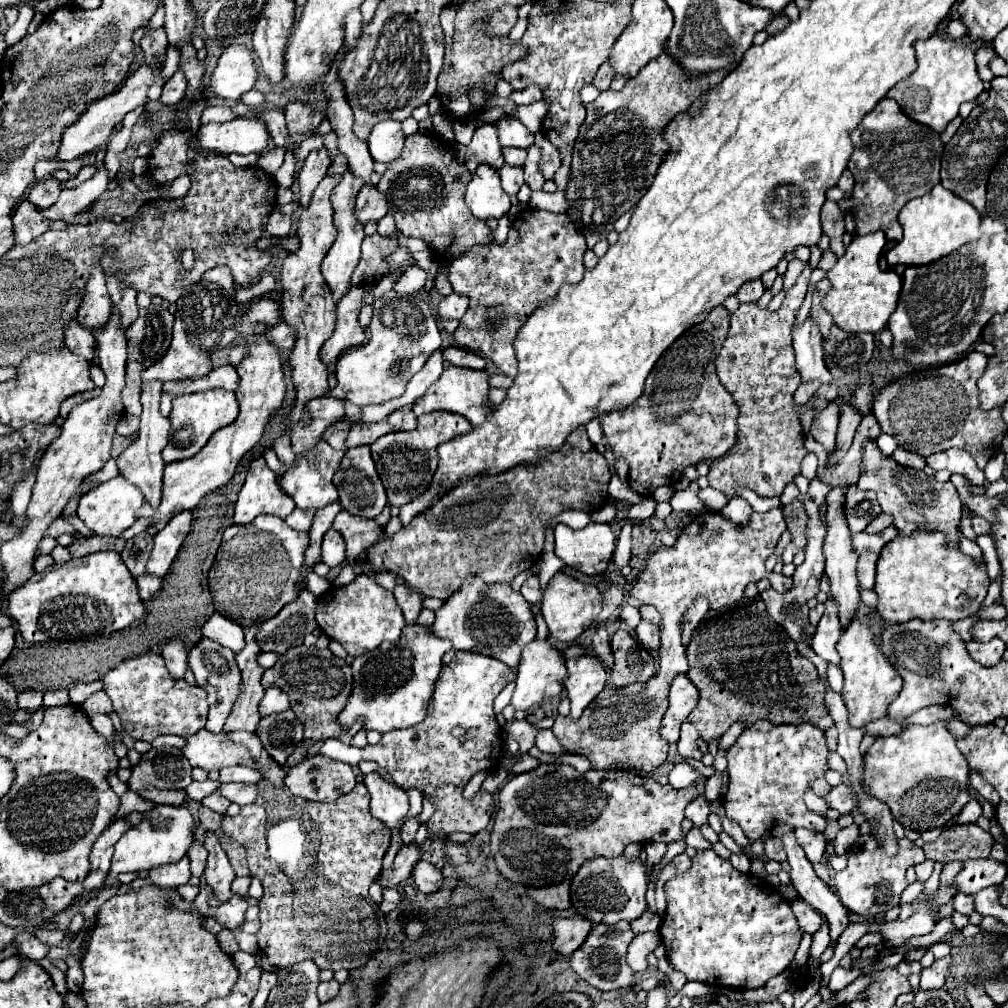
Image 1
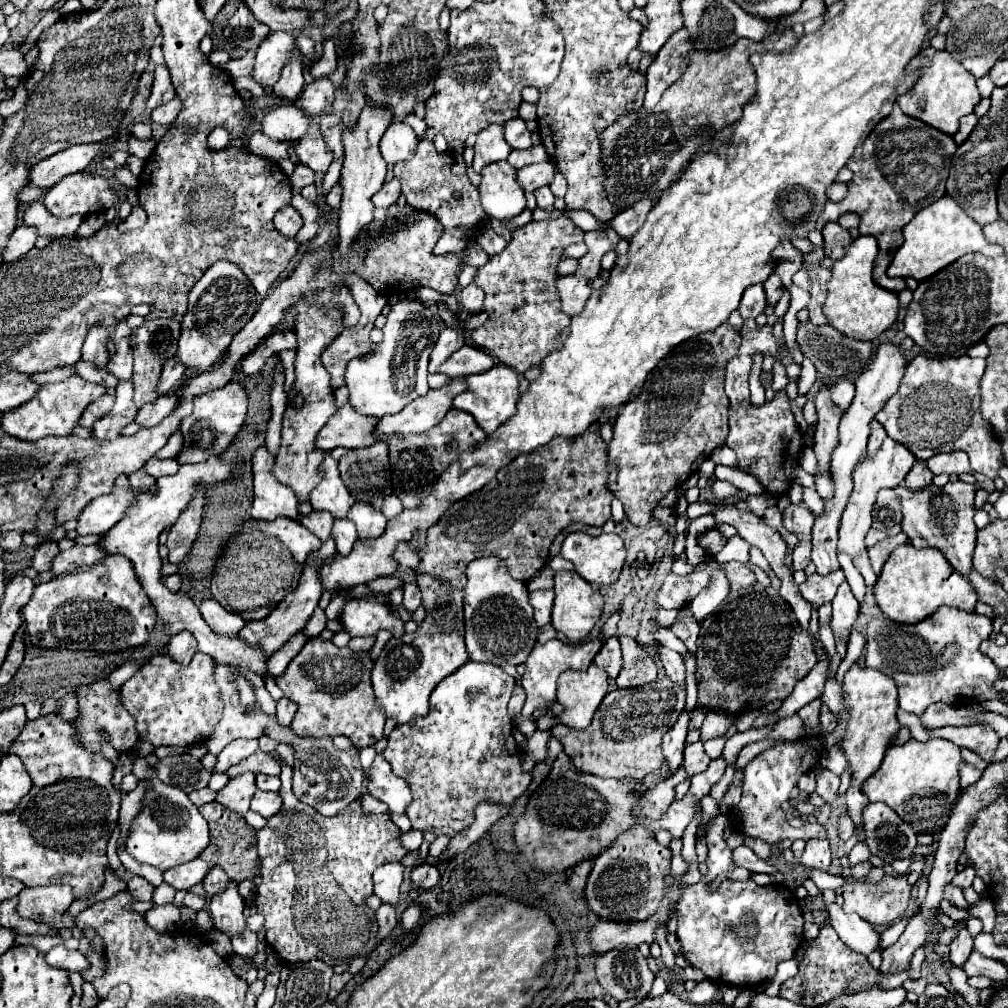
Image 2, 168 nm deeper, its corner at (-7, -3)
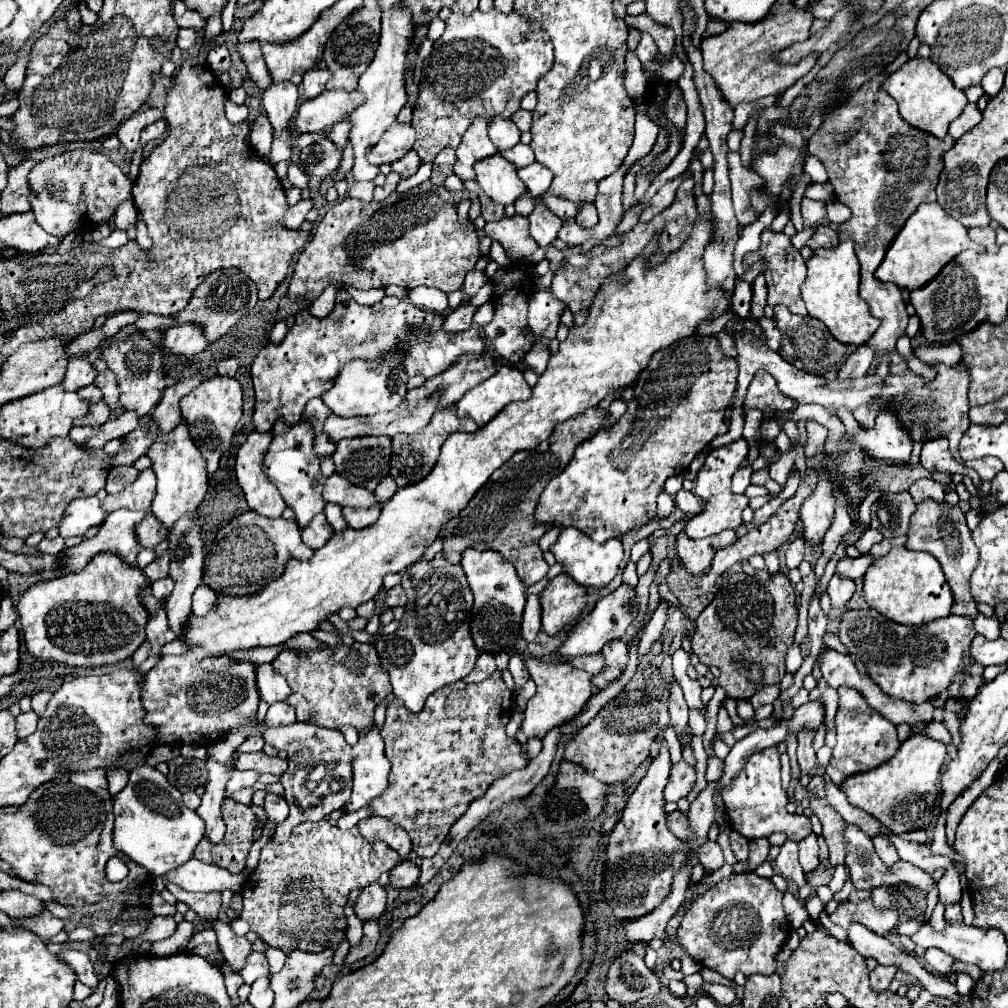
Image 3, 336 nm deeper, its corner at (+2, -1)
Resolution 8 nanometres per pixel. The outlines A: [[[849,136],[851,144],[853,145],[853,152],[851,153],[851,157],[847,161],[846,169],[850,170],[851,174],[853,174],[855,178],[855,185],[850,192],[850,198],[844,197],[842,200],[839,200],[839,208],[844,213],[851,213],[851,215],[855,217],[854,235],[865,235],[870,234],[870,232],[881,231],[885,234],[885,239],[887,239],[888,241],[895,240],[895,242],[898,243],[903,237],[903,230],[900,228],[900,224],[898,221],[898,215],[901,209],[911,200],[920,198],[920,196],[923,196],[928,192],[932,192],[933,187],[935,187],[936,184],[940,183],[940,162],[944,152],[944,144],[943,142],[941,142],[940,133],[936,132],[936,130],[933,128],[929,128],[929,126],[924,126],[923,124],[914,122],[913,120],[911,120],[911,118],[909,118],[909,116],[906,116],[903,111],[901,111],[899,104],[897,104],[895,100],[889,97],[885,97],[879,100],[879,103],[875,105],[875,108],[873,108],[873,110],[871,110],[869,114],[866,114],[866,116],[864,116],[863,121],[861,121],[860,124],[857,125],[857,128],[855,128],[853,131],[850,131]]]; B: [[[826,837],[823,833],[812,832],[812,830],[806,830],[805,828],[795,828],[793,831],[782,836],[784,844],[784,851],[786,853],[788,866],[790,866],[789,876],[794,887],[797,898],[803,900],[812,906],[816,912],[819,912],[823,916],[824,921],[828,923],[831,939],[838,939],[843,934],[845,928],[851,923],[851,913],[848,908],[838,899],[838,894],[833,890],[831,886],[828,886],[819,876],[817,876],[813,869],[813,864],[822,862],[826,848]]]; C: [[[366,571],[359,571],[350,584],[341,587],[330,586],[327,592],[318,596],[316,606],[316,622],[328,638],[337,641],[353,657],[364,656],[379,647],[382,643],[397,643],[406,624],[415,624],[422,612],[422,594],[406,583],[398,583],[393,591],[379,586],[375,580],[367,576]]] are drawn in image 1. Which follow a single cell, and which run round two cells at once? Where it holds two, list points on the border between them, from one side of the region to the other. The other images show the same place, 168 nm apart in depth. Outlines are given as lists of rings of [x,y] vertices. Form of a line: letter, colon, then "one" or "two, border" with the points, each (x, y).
A: one
B: two, border (793, 830), (797, 843), (812, 865)
C: two, border (392, 591), (399, 607), (406, 623)

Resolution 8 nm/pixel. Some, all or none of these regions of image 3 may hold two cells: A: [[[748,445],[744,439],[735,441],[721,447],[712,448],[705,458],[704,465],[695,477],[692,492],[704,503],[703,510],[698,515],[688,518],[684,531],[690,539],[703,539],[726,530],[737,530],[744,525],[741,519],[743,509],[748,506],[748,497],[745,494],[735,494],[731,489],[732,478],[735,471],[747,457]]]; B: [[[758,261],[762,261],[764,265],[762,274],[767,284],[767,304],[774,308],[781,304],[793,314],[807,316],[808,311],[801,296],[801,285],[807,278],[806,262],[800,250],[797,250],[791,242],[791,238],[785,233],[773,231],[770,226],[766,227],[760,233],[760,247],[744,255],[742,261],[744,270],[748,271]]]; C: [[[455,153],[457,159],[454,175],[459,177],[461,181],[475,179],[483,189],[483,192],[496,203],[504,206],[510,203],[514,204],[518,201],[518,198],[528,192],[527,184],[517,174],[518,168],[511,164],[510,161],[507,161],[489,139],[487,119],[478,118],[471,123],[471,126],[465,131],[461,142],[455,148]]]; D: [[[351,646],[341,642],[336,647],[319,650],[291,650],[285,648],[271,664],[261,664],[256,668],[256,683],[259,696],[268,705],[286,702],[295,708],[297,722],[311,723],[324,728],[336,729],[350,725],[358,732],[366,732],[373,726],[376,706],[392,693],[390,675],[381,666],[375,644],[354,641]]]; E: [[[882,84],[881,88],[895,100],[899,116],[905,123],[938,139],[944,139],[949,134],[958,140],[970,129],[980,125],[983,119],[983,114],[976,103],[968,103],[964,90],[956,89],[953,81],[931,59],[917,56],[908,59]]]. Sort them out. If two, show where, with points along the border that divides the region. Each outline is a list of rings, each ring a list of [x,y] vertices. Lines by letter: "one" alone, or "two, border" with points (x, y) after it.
A: one
B: one
C: two, border (498, 152), (479, 159), (473, 165), (474, 178)
D: two, border (271, 664), (286, 681), (291, 690), (286, 701)
E: two, border (968, 103), (949, 124), (948, 133)

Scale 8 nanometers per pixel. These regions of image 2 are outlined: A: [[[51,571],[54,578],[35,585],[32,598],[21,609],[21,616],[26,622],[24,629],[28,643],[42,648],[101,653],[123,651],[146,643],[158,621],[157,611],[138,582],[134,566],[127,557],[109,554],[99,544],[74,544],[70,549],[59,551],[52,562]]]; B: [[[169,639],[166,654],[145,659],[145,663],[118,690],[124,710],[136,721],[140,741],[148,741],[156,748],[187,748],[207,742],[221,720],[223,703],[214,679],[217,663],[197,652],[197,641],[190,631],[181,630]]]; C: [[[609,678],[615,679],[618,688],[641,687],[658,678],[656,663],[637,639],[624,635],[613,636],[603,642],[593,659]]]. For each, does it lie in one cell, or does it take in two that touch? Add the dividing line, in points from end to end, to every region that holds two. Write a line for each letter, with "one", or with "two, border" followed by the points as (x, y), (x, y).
A: two, border (109, 554), (87, 567), (77, 568), (55, 576)
B: two, border (197, 652), (187, 664), (179, 664), (165, 654)
C: two, border (618, 636), (622, 665), (616, 679)

